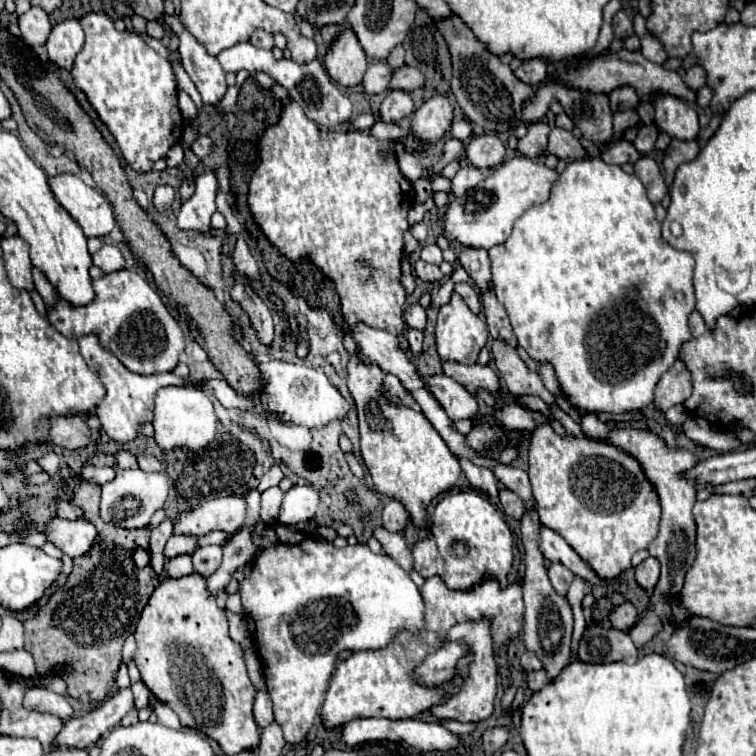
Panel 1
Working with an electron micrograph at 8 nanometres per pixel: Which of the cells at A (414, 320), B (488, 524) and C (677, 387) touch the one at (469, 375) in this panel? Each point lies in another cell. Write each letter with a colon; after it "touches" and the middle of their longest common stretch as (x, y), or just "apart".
A: apart
B: apart
C: apart

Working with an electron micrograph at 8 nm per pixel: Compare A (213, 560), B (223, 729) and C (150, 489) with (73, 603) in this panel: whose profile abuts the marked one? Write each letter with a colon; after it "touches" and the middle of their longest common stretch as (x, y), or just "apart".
A: apart
B: touches (145, 605)
C: touches (110, 523)

